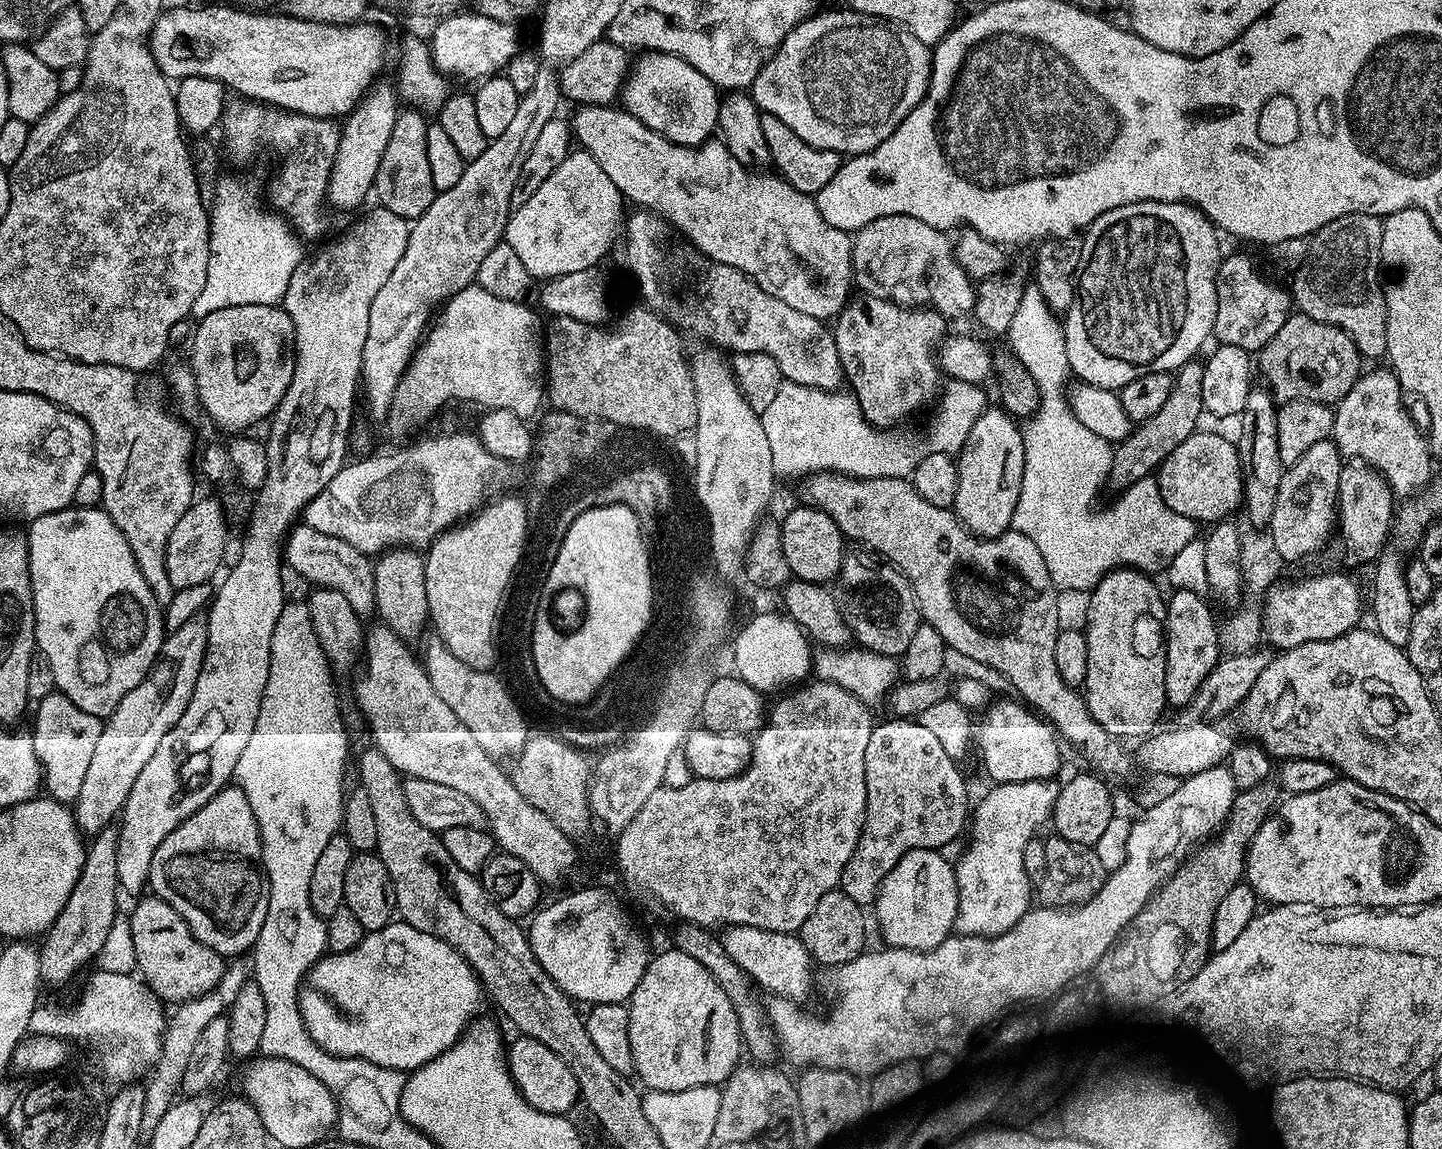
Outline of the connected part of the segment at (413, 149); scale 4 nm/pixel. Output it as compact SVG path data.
M405 109L397 113L390 142L387 143L386 153L383 154L378 174L375 175L373 193L378 196L377 201L381 207L412 222L429 209L437 190L431 177L430 162L426 153L428 120L419 109Z

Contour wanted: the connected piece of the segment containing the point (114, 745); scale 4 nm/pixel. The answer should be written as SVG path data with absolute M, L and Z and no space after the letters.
M203 615L171 629L165 635L164 646L147 678L134 686L134 690L130 690L122 702L115 704L111 714L106 717L97 747L90 758L89 769L85 773L85 781L74 802L73 816L81 833L95 836L123 811L135 779L146 763L150 762L151 755L158 750L162 738L166 738L174 722L182 718L182 710L186 710L190 694L194 694L194 686L198 682L206 654L207 637L208 622Z

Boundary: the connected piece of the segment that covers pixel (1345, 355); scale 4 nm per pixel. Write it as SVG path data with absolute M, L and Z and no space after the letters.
M1303 314L1289 315L1282 328L1258 352L1259 371L1260 368L1264 371L1267 385L1280 402L1317 400L1320 404L1335 405L1360 380L1360 362L1361 352L1349 332Z

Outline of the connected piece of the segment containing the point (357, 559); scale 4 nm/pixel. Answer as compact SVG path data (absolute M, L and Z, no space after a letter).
M300 522L288 533L282 556L287 567L289 564L312 586L338 590L338 594L342 594L342 598L346 598L346 602L350 602L350 606L354 606L362 618L368 618L368 615L371 617L375 613L373 561L365 553L354 550L350 542L342 542L342 538L330 538L330 534L322 534L309 524Z

